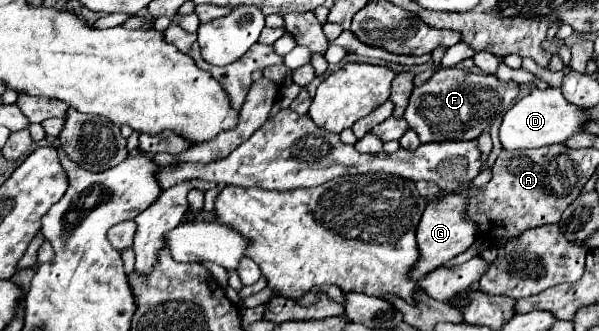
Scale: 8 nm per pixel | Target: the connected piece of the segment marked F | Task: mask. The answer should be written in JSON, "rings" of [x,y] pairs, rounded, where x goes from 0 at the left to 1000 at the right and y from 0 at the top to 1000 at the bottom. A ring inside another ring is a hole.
{"rings":[[[730,208],[723,233],[706,251],[703,263],[693,263],[683,323],[676,329],[676,366],[686,390],[696,396],[696,378],[703,396],[696,396],[699,420],[706,432],[713,426],[780,426],[800,414],[810,390],[823,378],[830,353],[836,353],[850,317],[863,299],[866,257],[860,245],[840,251],[830,239],[830,227],[806,227],[806,221],[776,221],[770,208]],[[793,269],[810,269],[806,287],[796,287]]]}

